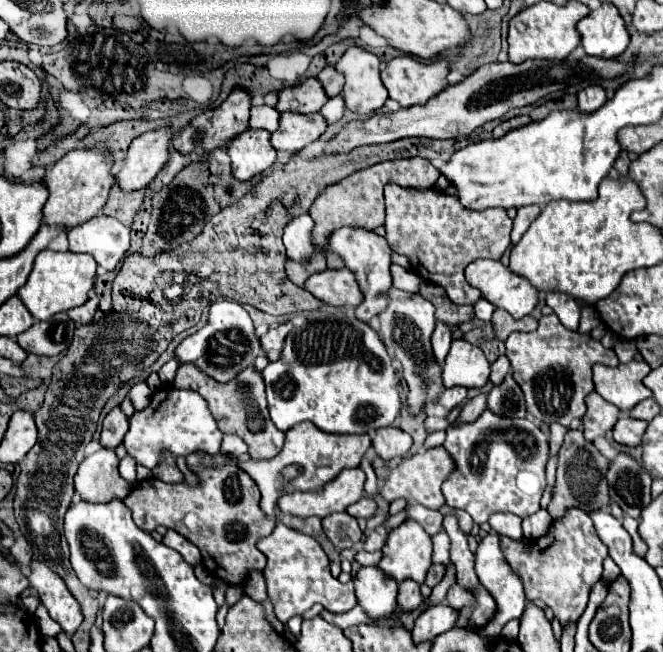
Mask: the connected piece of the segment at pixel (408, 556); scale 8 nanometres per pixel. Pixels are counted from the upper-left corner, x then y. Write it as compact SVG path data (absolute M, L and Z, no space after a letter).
M404 521L390 531L386 547L382 547L384 557L378 567L394 577L398 583L404 579L414 579L424 583L426 571L432 565L432 537L416 521Z

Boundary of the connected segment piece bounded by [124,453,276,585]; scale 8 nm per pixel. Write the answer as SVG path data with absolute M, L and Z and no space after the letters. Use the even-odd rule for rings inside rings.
M192 453L186 457L186 465L198 477L198 485L188 485L186 481L164 483L156 477L148 477L132 487L124 503L142 531L150 533L158 525L174 529L200 549L202 565L212 577L228 585L242 585L250 571L264 571L266 559L256 549L256 541L274 531L276 519L262 513L260 491L244 471L232 465L224 455L216 455L216 461L220 467L206 469L200 463L200 455ZM188 517L192 517L192 525L188 525Z

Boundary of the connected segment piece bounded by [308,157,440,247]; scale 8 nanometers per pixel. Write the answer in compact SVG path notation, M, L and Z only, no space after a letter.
M410 157L410 159L394 159L394 161L384 161L376 163L372 167L366 167L362 171L356 171L348 175L346 179L326 187L322 195L312 203L310 207L310 217L314 219L314 229L312 229L312 245L316 247L326 247L328 237L338 229L338 227L362 227L362 229L376 229L384 225L384 187L388 183L396 183L400 187L420 187L420 189L430 189L434 187L436 179L440 177L440 171L434 169L434 165L422 157Z

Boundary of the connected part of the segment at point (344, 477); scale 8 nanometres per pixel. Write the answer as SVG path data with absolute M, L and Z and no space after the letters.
M360 467L344 469L322 491L294 491L282 495L278 507L296 517L326 517L334 511L346 511L348 505L362 499L364 481L366 475Z

